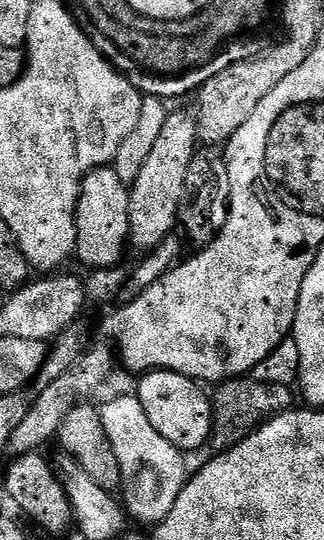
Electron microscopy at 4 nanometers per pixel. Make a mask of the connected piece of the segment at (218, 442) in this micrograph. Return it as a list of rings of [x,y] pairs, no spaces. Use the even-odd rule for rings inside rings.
[[[240,378],[237,380],[224,380],[213,392],[213,403],[211,405],[211,438],[210,447],[215,447],[216,453],[227,452],[234,444],[240,444],[246,436],[251,435],[256,428],[269,423],[273,418],[281,414],[292,411],[296,407],[294,391],[285,386],[273,386],[269,382],[257,382],[250,378]]]

